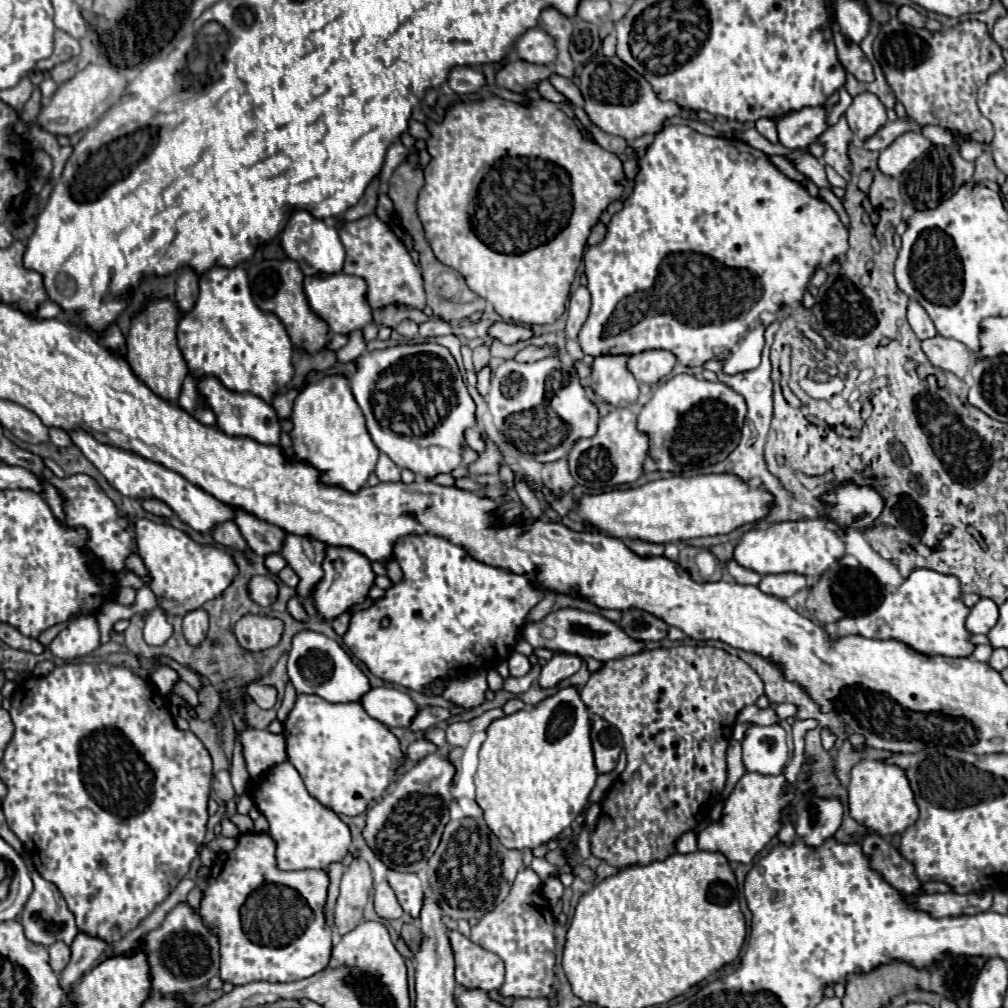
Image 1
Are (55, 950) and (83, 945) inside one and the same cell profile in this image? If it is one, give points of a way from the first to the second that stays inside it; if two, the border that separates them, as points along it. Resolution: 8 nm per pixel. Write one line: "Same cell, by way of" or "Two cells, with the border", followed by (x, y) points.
Two cells, with the border (60, 975), (62, 973), (62, 970), (66, 968), (67, 963), (70, 963), (71, 950), (69, 945)

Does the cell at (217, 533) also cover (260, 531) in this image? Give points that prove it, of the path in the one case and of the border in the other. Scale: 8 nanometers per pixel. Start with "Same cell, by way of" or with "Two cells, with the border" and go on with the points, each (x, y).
Two cells, with the border (233, 520), (236, 523), (236, 526), (238, 526), (238, 528), (240, 529), (240, 532), (242, 533), (244, 540), (246, 540), (248, 548)

